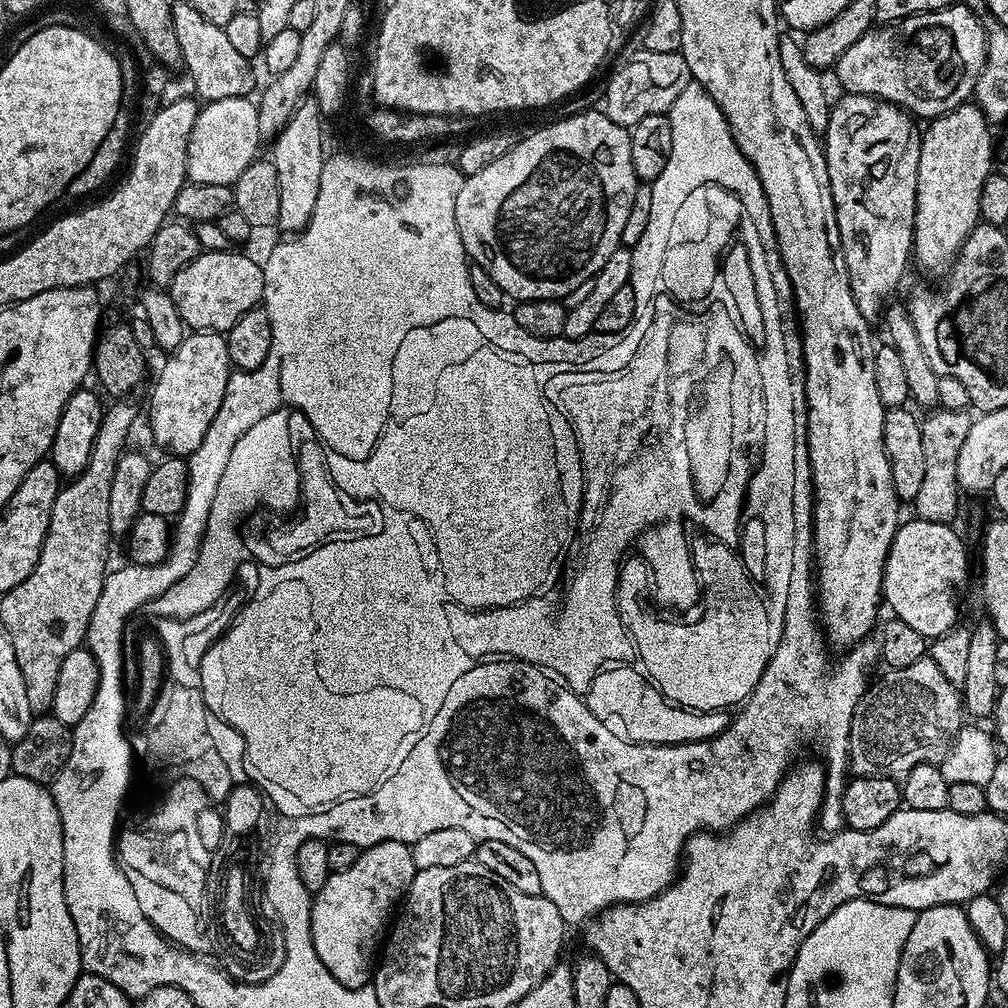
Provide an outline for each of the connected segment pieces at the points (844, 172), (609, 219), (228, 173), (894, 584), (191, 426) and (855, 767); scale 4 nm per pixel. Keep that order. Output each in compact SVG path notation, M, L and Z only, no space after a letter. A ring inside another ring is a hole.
M847 94L841 95L841 100L831 105L830 111L828 113L828 125L822 129L822 147L824 150L824 157L826 158L826 166L828 167L828 173L830 174L830 190L834 194L834 206L836 207L836 217L838 218L838 234L840 235L840 245L842 246L842 258L846 262L846 270L848 271L848 277L850 278L850 290L854 294L854 302L858 306L859 313L862 314L862 318L866 320L869 325L875 325L877 321L881 319L884 315L884 310L886 305L889 303L890 297L888 295L891 294L892 291L895 290L896 287L900 284L900 279L904 276L904 271L907 270L908 264L910 268L910 261L913 259L914 253L912 251L912 235L914 234L914 230L916 229L916 199L918 198L918 158L920 157L920 138L921 133L916 132L916 124L917 121L913 119L909 113L905 112L904 109L899 108L897 104L891 104L890 102L886 102L885 100L879 100L878 98L874 98L873 96L849 96Z
M603 111L580 112L577 116L568 116L557 124L548 124L537 132L525 135L511 148L498 162L490 162L486 170L478 170L478 174L467 177L461 183L456 195L456 229L462 238L464 254L471 263L482 266L498 286L502 286L505 297L513 301L526 300L558 300L561 301L566 294L577 289L582 282L595 277L602 270L606 258L614 254L616 248L621 247L620 235L622 226L626 226L626 218L630 215L630 206L634 206L634 194L636 193L637 178L634 174L634 162L630 162L630 138L629 129L616 124L605 116Z
M249 97L222 98L205 103L198 111L194 129L187 142L187 181L189 183L209 183L211 185L234 184L242 171L259 155L258 146L262 137L258 130L258 112L256 104Z
M905 519L894 534L884 567L882 600L895 619L925 638L935 638L957 627L956 587L968 576L968 552L952 524L911 519Z
M189 331L184 340L174 351L167 353L164 365L156 376L156 385L152 388L152 401L148 404L148 424L152 427L152 436L165 448L165 453L176 458L187 458L198 446L202 446L202 438L206 438L206 430L210 430L210 422L214 422L214 414L218 414L218 406L222 406L222 398L226 394L226 382L234 371L228 353L228 341L219 332Z
M930 658L885 673L854 710L847 767L852 776L889 776L900 782L914 766L939 765L946 758L962 727L962 696Z

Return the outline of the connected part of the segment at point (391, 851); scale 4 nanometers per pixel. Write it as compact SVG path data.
M393 840L380 842L363 849L354 866L337 872L329 871L322 890L312 896L310 934L314 950L318 950L322 966L326 966L342 986L362 988L373 979L374 961L382 940L379 932L383 933L393 919L392 907L395 904L397 907L407 896L417 871L409 845Z

